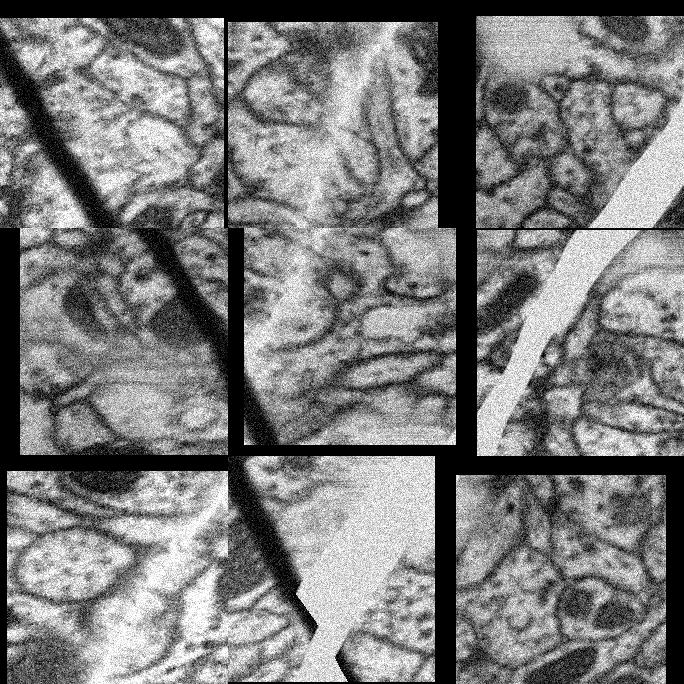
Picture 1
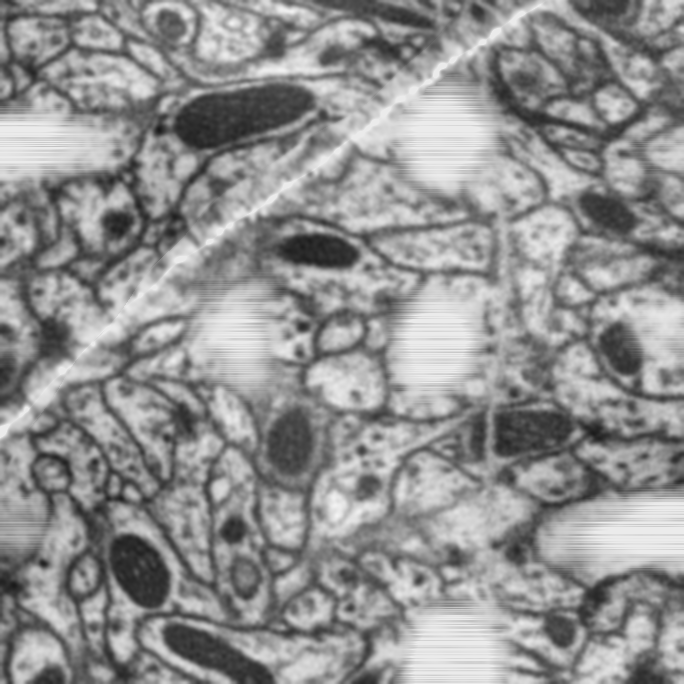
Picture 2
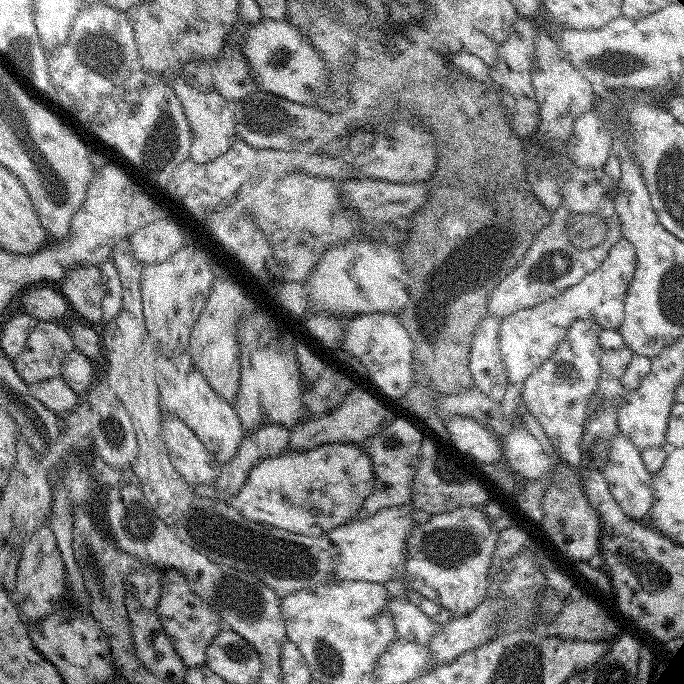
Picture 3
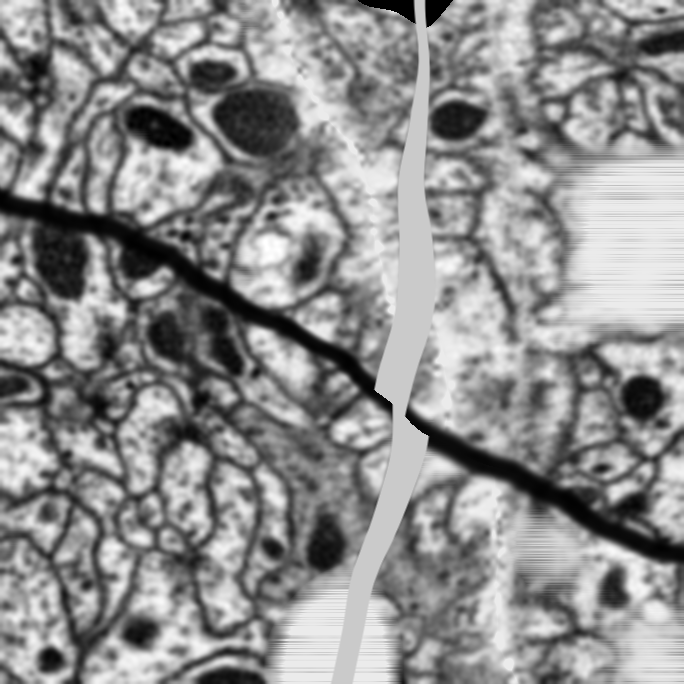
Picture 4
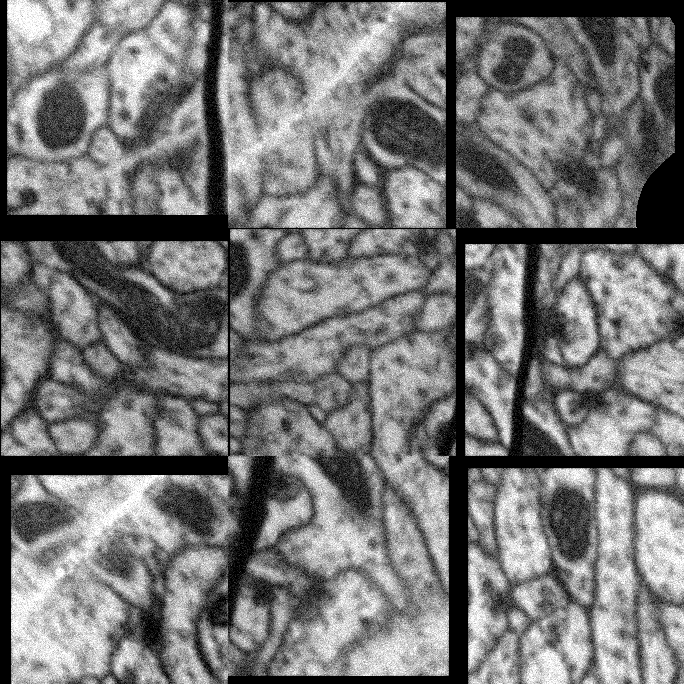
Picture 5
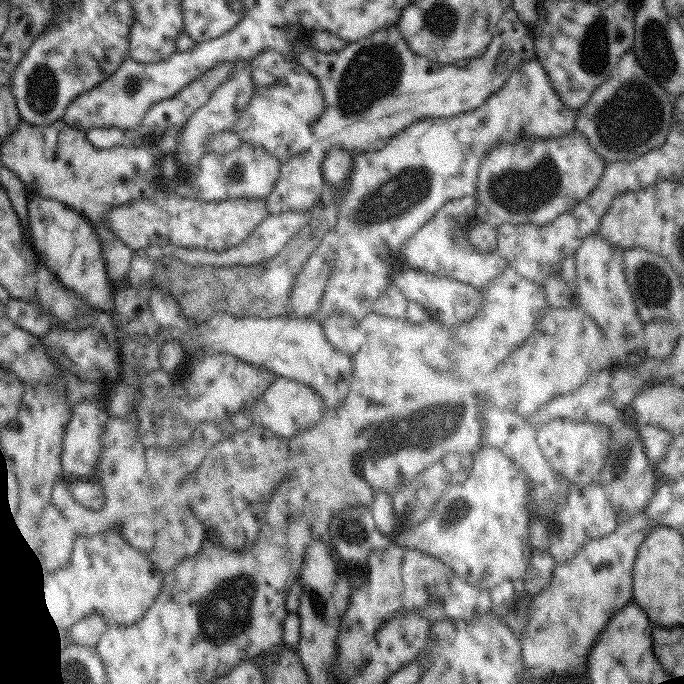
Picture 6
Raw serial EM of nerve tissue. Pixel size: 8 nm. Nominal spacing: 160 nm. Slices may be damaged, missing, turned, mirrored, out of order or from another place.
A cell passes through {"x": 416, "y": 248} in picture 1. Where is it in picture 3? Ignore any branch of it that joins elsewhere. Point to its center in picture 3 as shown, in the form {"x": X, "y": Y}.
{"x": 378, "y": 339}

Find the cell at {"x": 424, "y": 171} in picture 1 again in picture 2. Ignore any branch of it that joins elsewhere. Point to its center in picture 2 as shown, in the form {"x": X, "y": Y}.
{"x": 153, "y": 422}

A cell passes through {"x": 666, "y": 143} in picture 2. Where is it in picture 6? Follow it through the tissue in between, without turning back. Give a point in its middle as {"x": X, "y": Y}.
{"x": 670, "y": 586}

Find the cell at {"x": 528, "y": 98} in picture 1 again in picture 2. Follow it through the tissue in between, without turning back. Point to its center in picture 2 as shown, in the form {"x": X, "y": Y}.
{"x": 87, "y": 407}

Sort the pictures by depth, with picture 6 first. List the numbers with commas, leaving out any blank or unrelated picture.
6, 4, 3, 2, 5, 1

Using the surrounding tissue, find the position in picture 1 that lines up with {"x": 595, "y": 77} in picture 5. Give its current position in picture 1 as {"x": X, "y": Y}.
{"x": 548, "y": 674}

